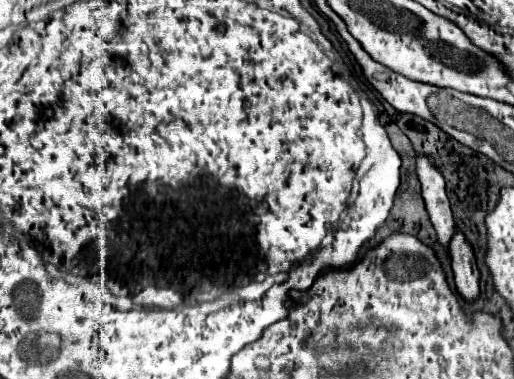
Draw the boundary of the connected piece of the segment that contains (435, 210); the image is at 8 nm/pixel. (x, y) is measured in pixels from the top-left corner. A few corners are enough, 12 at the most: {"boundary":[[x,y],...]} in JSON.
{"boundary":[[418,155],[422,199],[448,251],[454,235],[446,181],[428,155]]}

